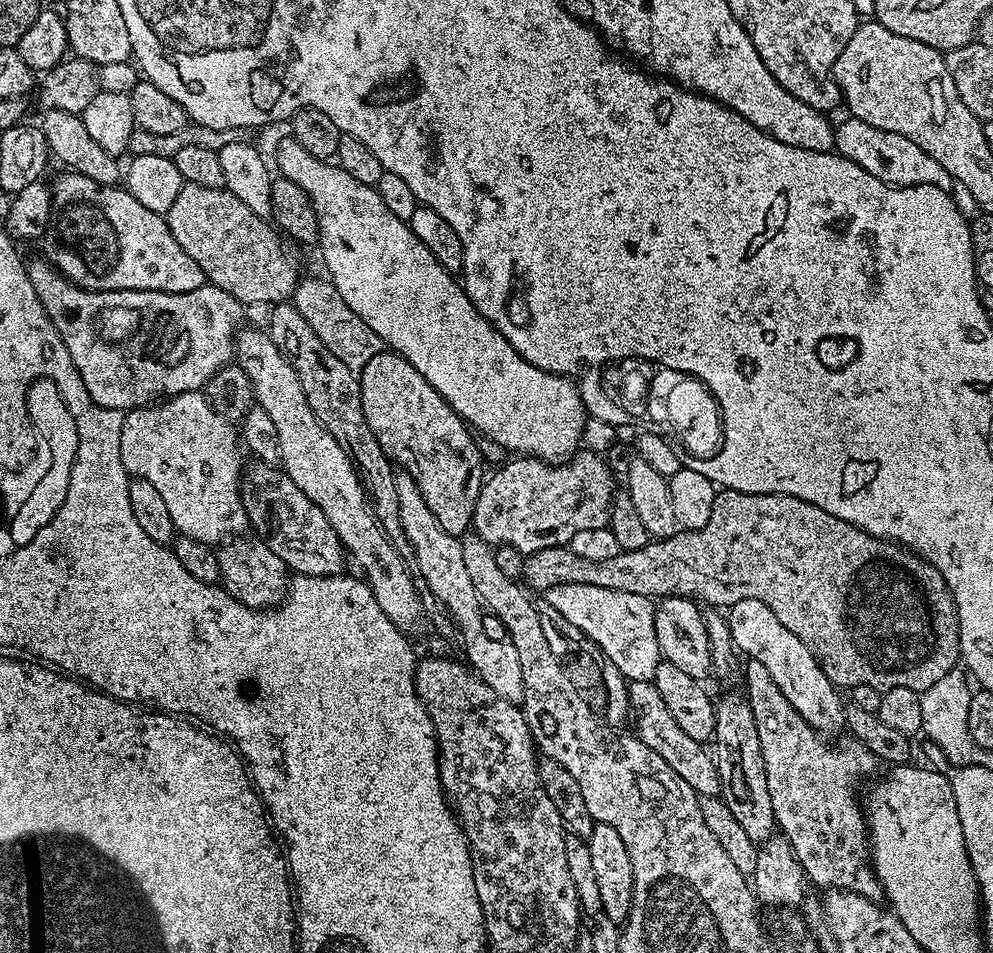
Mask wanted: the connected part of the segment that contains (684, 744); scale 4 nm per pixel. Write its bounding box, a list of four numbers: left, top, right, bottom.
[628,681,720,796]

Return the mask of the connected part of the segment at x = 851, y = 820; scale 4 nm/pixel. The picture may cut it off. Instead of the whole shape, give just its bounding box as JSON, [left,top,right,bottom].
[744,659,884,901]

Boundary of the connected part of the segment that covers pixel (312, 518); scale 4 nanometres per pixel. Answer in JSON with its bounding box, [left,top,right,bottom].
[242,462,346,576]

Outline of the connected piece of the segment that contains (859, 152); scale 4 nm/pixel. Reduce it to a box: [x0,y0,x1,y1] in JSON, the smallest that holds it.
[835,118,954,189]

